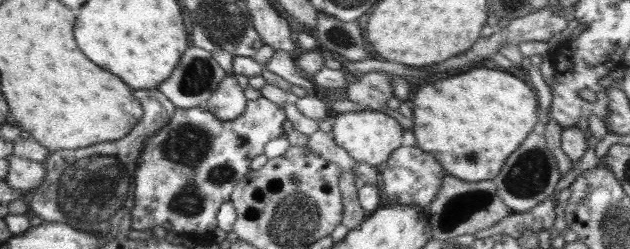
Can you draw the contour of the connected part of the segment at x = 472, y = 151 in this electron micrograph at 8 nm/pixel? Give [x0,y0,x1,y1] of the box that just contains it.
[412,65,539,182]

